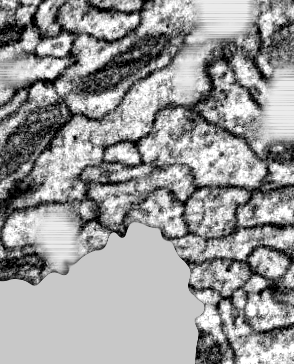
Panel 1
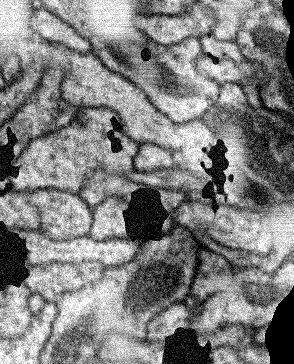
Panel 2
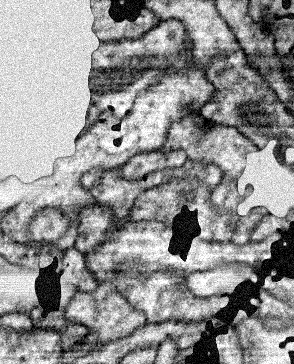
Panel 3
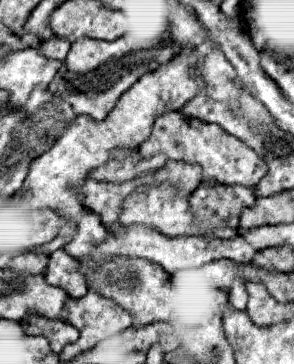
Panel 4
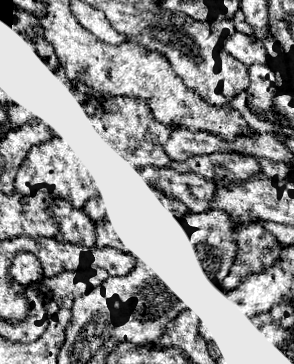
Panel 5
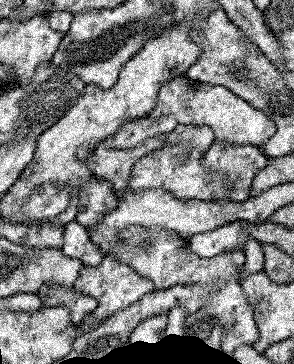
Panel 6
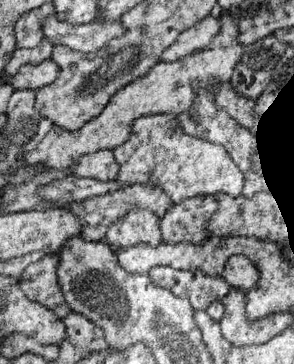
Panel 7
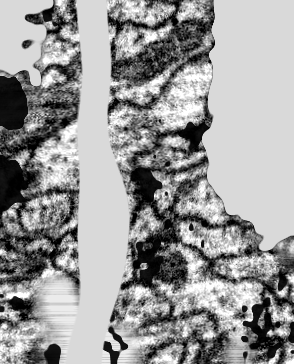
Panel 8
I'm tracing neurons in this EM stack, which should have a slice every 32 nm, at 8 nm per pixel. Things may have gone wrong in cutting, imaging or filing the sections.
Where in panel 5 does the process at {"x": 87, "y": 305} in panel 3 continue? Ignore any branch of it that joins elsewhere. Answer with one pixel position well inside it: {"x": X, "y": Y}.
{"x": 184, "y": 332}

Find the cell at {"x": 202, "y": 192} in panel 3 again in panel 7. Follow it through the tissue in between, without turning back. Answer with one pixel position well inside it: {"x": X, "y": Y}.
{"x": 141, "y": 226}

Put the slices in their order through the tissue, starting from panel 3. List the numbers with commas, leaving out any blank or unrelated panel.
3, 6, 4, 8, 1, 2, 7, 5

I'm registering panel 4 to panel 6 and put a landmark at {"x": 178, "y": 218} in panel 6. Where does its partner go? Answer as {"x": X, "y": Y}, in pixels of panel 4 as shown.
{"x": 164, "y": 253}

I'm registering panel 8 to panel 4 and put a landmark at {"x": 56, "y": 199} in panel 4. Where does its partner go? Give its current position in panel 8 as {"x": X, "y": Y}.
{"x": 65, "y": 183}

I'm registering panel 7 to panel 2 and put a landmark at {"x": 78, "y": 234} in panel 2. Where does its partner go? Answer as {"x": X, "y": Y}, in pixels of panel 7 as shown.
{"x": 174, "y": 242}

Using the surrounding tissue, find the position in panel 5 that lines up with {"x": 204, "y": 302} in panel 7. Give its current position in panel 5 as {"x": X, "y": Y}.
{"x": 60, "y": 300}

